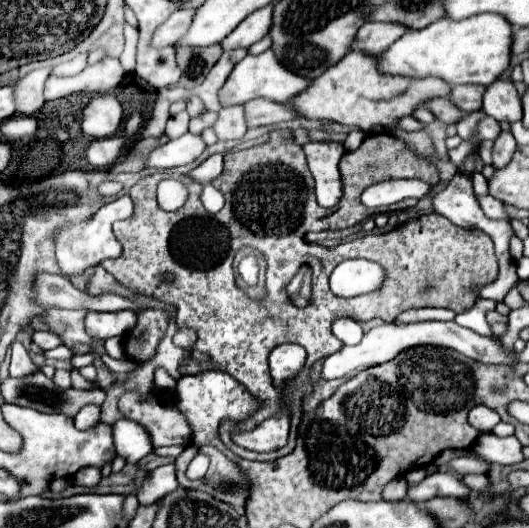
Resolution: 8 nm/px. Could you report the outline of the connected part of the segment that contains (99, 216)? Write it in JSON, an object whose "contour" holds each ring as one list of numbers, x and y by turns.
{"contour":[[120,196,114,202,102,206,90,220,70,226,68,230,58,234,58,242,56,242,56,262,60,266,60,272,64,276,82,276,86,268,90,266,98,266,108,258,118,258,122,254,122,246,118,244,114,232,112,232,112,224,116,220,126,220,134,214,134,204,130,196]]}

